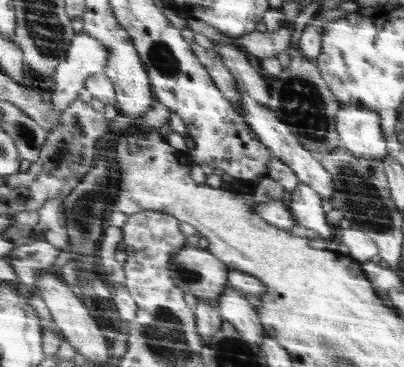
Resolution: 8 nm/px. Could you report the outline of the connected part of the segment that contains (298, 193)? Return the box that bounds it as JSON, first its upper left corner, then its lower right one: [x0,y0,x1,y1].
[288,182,336,240]

